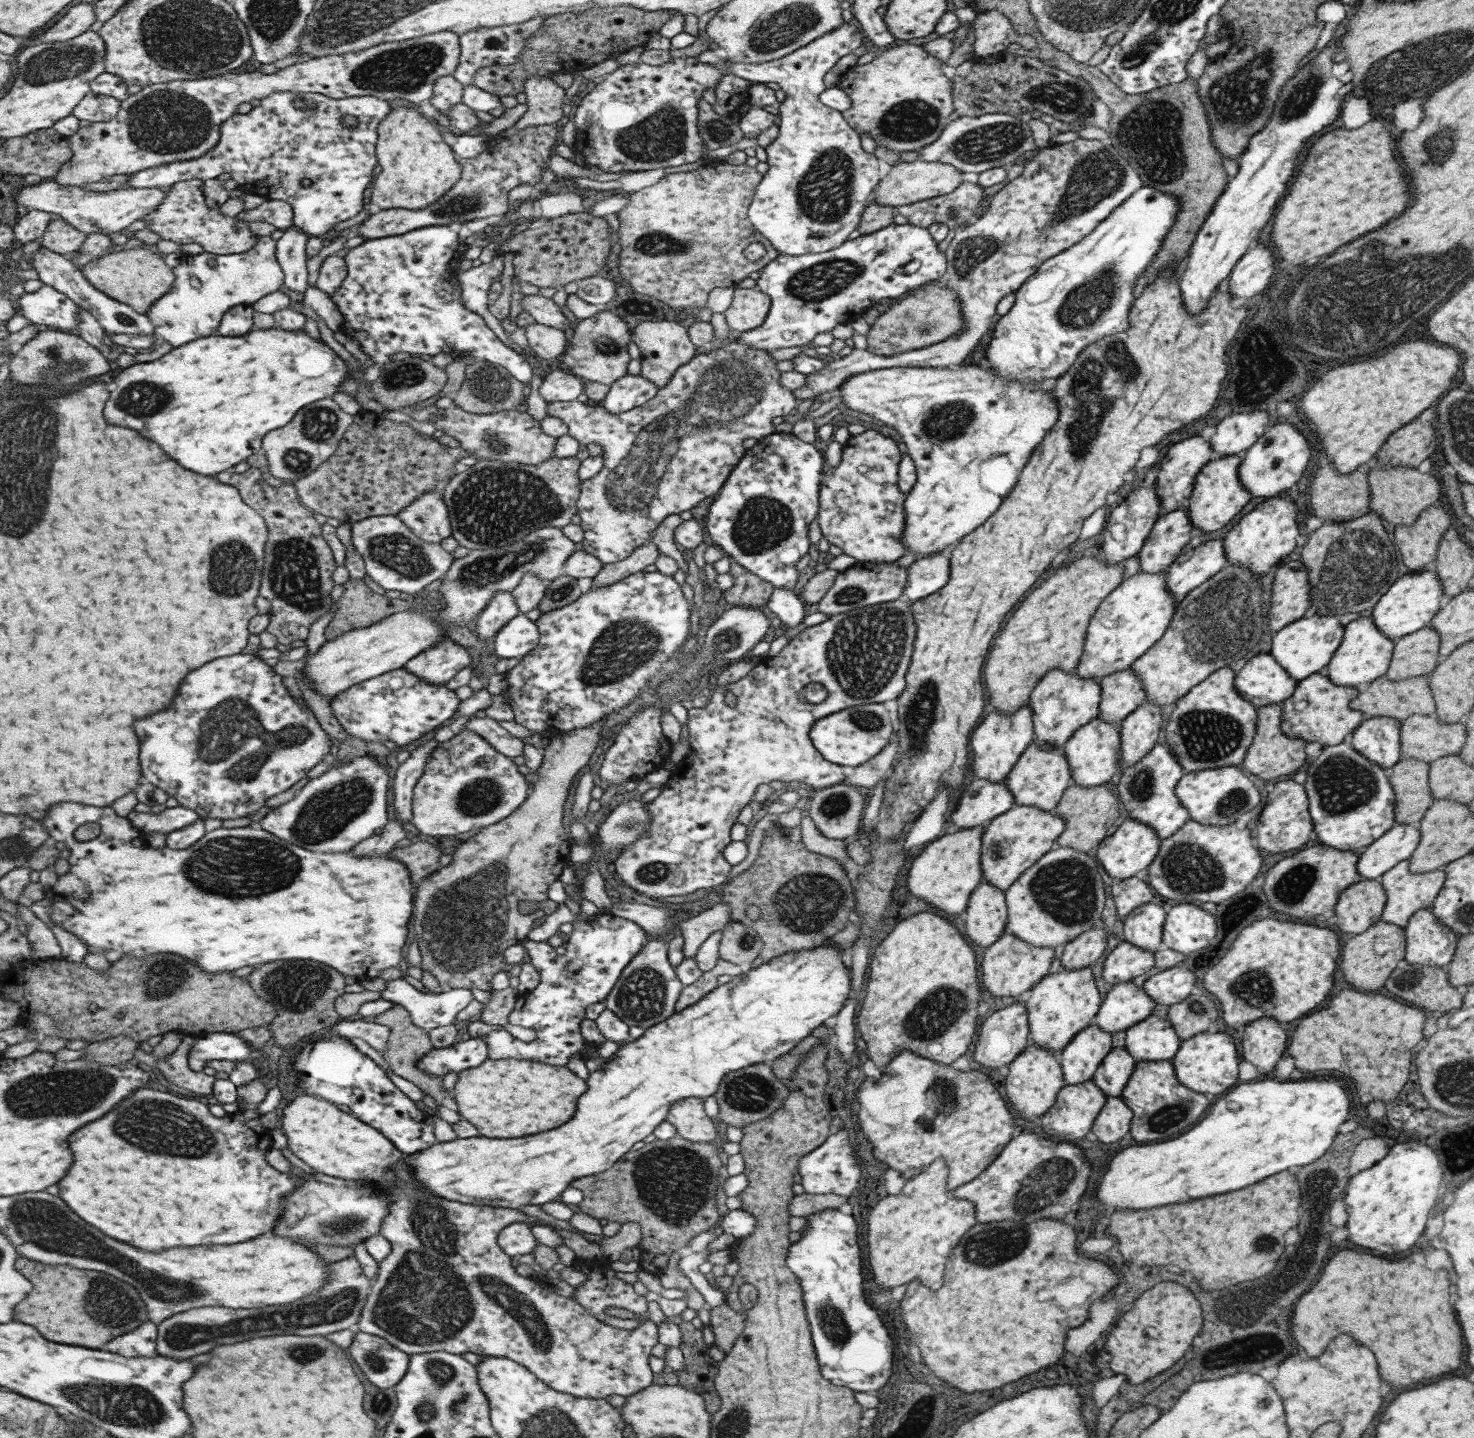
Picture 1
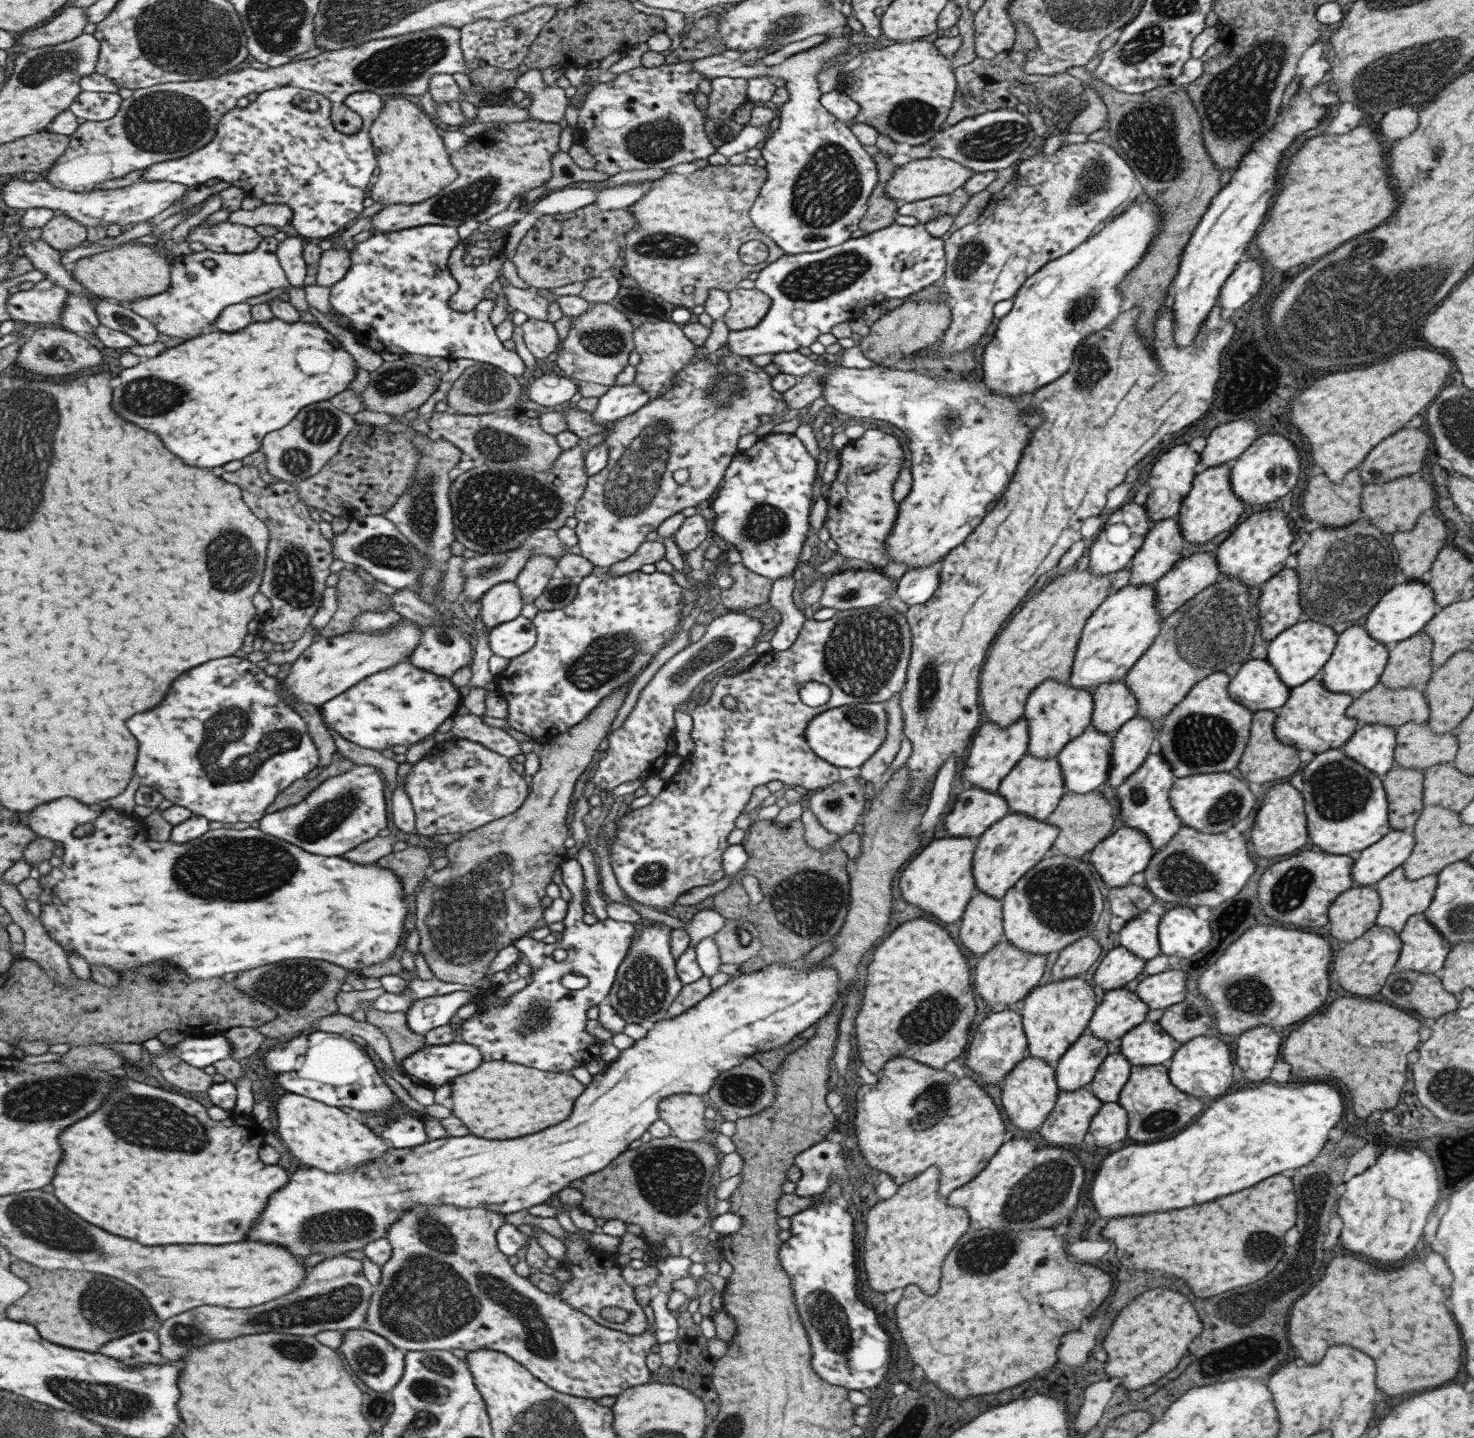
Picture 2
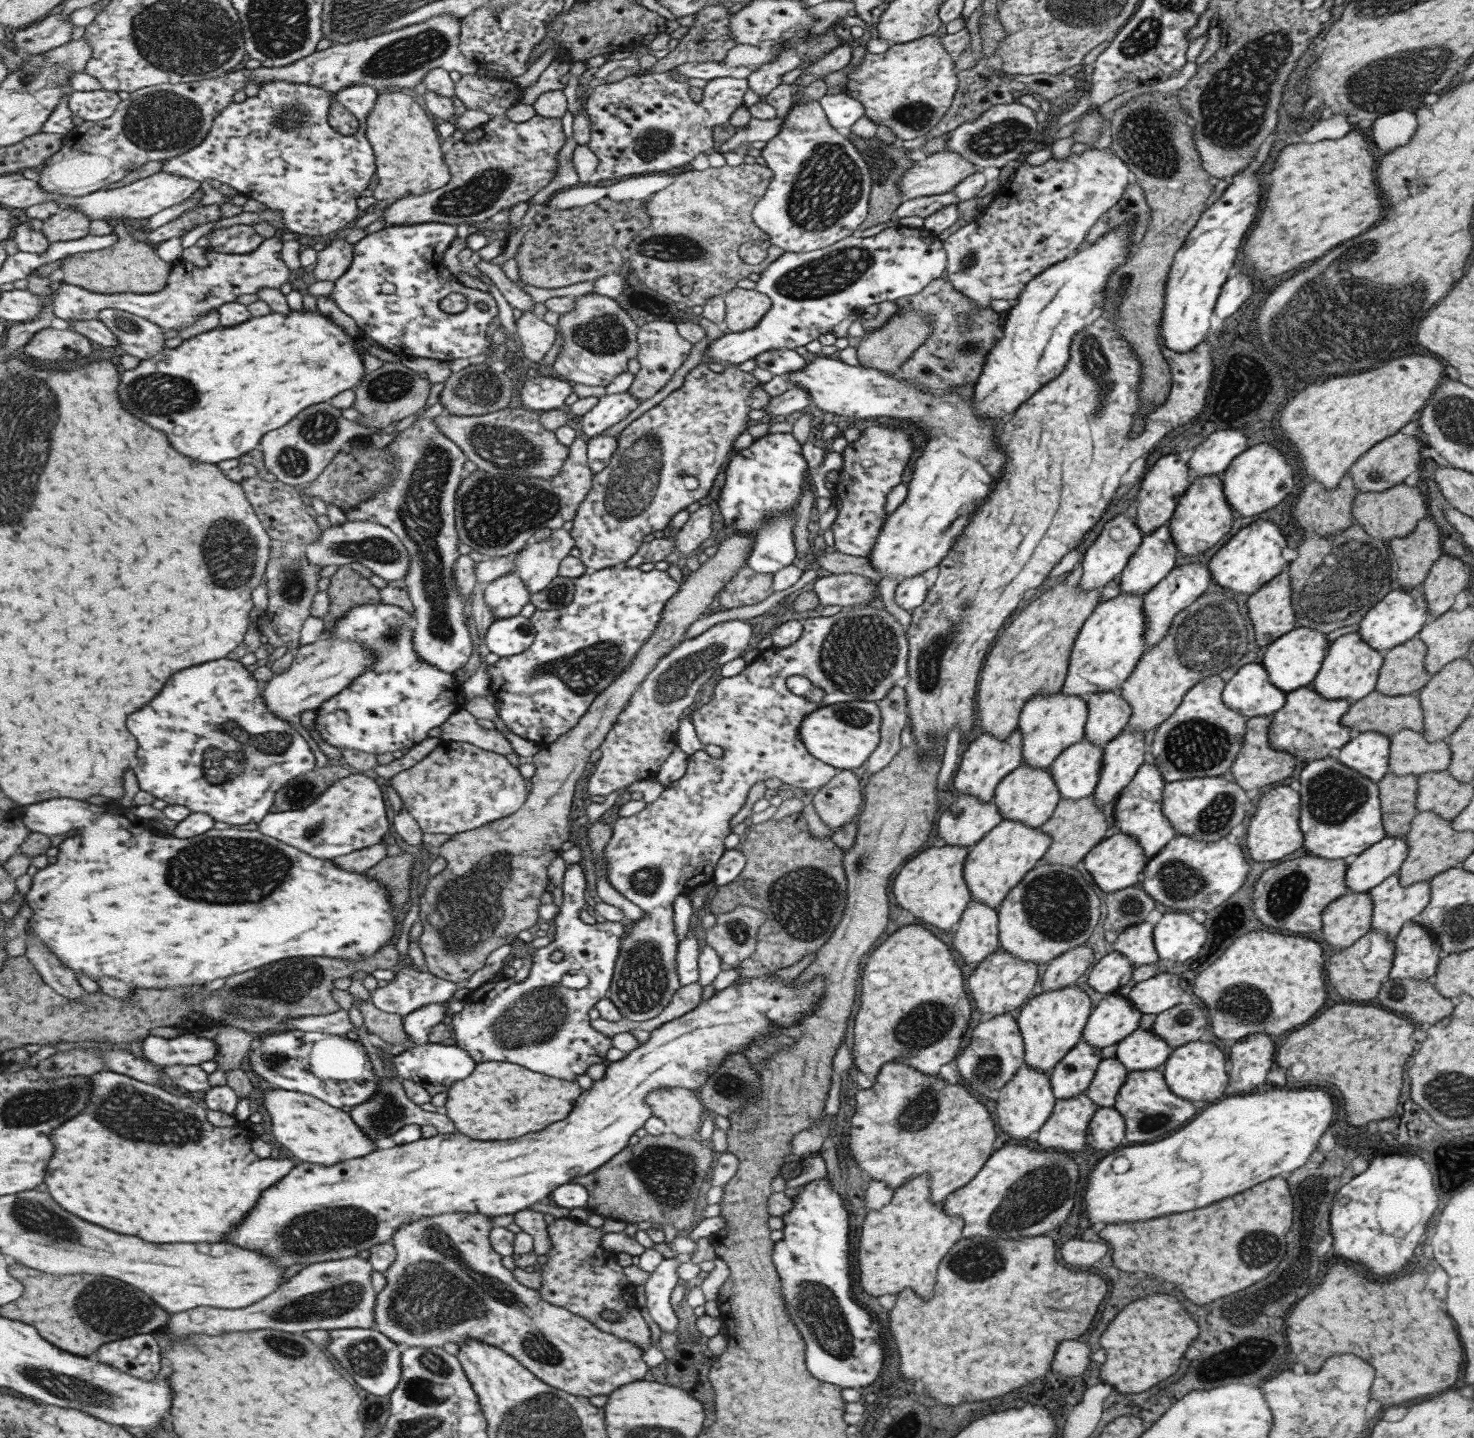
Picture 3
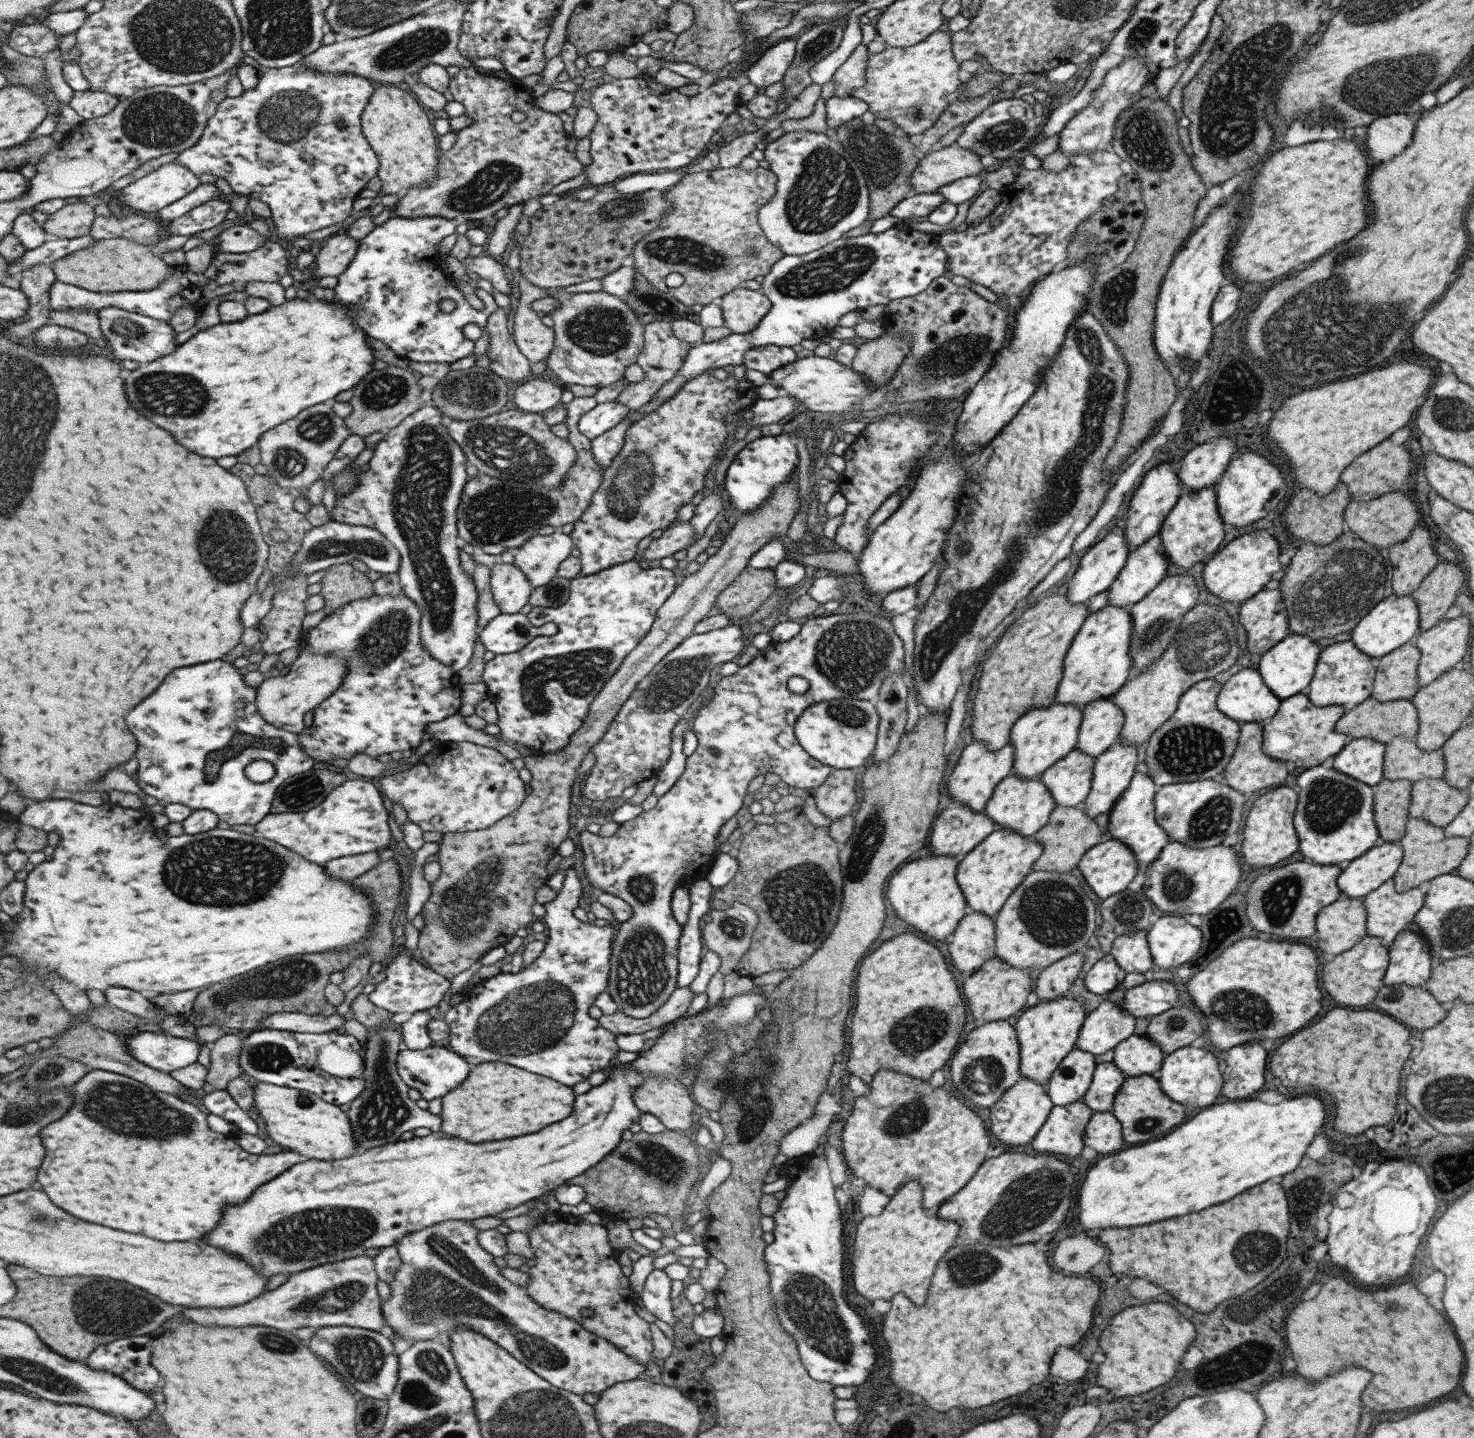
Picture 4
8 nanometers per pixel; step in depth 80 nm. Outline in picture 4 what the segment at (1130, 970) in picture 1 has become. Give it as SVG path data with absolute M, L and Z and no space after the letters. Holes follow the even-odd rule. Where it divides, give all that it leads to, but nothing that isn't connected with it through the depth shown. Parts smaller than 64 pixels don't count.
M1107 953L1087 970L1083 984L1089 993L1101 995L1111 992L1121 984L1124 977L1125 972L1115 964L1114 956Z

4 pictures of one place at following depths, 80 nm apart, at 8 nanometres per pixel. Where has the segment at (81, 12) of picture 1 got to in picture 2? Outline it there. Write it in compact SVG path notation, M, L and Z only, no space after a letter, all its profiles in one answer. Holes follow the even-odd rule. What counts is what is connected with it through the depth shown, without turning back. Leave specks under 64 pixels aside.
M67 7L43 26L22 34L20 45L25 50L33 50L71 42L83 35L87 23L86 8Z

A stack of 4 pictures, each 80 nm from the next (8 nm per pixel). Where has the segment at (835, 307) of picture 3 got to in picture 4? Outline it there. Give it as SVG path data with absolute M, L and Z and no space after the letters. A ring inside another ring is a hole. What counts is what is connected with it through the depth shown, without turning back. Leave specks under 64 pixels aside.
M906 225L890 227L873 234L841 237L817 250L801 254L784 254L763 276L759 291L769 300L770 309L759 324L745 334L731 333L717 341L693 344L679 370L664 382L650 399L635 411L629 411L613 428L590 441L594 461L608 467L624 443L625 431L637 420L669 400L685 382L713 368L739 366L746 350L774 344L791 347L809 337L828 337L843 314L906 297L925 290L929 283L943 275L948 258L938 241L939 235L921 233Z

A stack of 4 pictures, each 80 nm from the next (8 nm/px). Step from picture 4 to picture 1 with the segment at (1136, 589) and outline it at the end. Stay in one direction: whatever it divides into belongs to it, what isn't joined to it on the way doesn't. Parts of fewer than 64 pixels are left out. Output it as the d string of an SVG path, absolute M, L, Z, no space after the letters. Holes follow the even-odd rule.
M1187 508L1159 515L1137 554L1141 573L1165 572L1191 538Z

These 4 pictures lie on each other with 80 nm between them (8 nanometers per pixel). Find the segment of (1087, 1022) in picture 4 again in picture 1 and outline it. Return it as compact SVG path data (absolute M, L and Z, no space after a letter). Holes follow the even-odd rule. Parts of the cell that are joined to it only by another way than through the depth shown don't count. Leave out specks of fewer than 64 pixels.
M1117 983L1101 1001L1091 1023L1105 1032L1119 1032L1145 1020L1155 1005L1135 983Z

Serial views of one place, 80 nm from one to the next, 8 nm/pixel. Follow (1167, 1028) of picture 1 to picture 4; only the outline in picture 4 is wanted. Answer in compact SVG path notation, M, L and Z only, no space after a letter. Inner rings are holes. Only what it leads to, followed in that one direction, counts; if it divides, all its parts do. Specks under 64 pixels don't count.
M1144 1035L1128 1036L1112 1049L1111 1062L1125 1077L1151 1074L1159 1070L1165 1056L1159 1045Z

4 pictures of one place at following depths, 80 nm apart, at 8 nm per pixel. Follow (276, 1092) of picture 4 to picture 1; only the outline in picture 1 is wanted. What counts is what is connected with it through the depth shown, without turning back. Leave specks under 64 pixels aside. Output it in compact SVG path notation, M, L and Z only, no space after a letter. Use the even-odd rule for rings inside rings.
M307 1094L296 1096L283 1109L281 1129L286 1135L288 1141L287 1147L299 1159L305 1162L305 1164L309 1164L311 1168L315 1168L317 1172L323 1172L323 1174L337 1176L337 1178L343 1178L345 1180L375 1182L382 1190L381 1194L387 1195L392 1200L390 1215L383 1222L380 1230L380 1233L391 1242L392 1251L389 1257L380 1263L378 1276L373 1281L372 1292L369 1295L367 1304L361 1313L360 1321L355 1327L355 1330L386 1338L393 1346L396 1346L399 1350L404 1350L410 1355L445 1351L451 1354L473 1352L483 1356L509 1358L509 1360L513 1360L513 1362L520 1363L521 1366L528 1367L528 1369L532 1371L538 1379L541 1379L541 1382L544 1382L551 1388L551 1390L556 1390L563 1394L571 1394L577 1398L604 1398L612 1394L626 1397L630 1394L638 1393L641 1389L651 1385L651 1380L653 1380L654 1377L649 1369L649 1365L647 1365L647 1358L651 1356L651 1349L658 1343L658 1338L656 1326L650 1319L646 1319L644 1323L633 1330L613 1328L603 1322L599 1322L572 1298L553 1293L544 1280L539 1279L535 1282L535 1280L529 1280L529 1277L523 1278L523 1276L519 1276L519 1274L513 1270L513 1266L511 1266L510 1257L500 1249L500 1246L495 1244L495 1236L499 1236L499 1232L504 1226L511 1223L522 1223L529 1226L537 1225L538 1219L527 1216L518 1210L465 1204L447 1200L446 1198L441 1198L433 1194L430 1190L426 1190L424 1186L420 1186L418 1180L409 1174L409 1170L405 1170L405 1168L407 1168L407 1162L403 1160L403 1156L407 1156L407 1153L403 1154L401 1150L397 1150L397 1148L393 1146L392 1139L380 1130L377 1130L376 1127L362 1122L355 1115L347 1114L347 1112L339 1110L335 1103L323 1098L317 1098L314 1095Z

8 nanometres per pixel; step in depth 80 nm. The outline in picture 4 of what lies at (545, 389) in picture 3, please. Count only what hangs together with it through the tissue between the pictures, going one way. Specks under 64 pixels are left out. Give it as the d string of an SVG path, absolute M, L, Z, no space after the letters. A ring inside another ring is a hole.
M537 376L517 384L513 392L513 404L521 412L538 413L555 406L564 388L557 387L548 378Z

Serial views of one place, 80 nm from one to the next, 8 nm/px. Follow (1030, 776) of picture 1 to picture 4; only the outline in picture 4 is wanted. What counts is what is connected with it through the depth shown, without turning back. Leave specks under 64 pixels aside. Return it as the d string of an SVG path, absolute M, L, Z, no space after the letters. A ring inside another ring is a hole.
M1013 774L1003 778L995 785L989 800L982 808L999 827L1010 828L1021 836L1033 836L1048 821L1049 813L1055 808L1054 800L1049 791L1041 785L1041 778L1019 779Z

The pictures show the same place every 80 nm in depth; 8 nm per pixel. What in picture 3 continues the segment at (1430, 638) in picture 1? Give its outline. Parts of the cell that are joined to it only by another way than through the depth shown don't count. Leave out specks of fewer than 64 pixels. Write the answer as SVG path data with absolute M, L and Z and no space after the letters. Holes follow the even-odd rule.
M1417 636L1402 642L1400 645L1387 649L1382 654L1381 663L1374 690L1385 696L1399 696L1411 694L1418 690L1430 679L1430 675L1424 670L1425 645Z

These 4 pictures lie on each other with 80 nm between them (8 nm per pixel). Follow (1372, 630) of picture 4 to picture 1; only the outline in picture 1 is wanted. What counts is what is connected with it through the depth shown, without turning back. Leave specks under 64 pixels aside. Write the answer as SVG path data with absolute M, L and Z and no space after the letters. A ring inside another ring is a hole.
M1423 568L1409 570L1401 575L1387 590L1385 594L1374 604L1369 617L1376 629L1389 640L1397 640L1407 634L1411 634L1425 628L1430 623L1433 615L1445 602L1442 588L1435 573L1429 573Z

